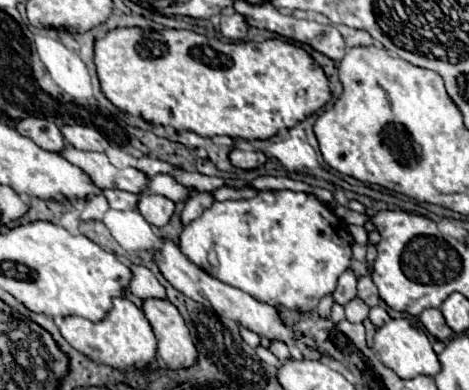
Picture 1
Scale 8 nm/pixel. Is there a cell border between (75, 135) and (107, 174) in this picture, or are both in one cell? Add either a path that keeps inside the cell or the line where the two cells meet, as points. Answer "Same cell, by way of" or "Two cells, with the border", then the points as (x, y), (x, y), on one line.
Two cells, with the border (67, 144), (74, 146), (75, 148), (77, 148), (77, 150), (105, 153)

